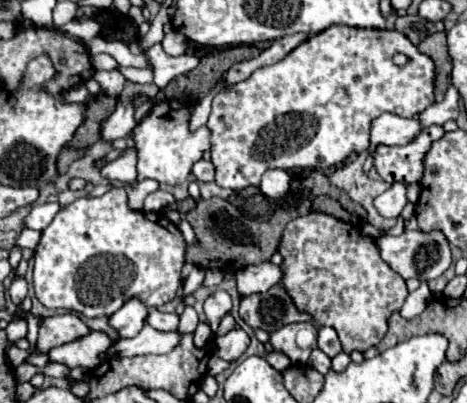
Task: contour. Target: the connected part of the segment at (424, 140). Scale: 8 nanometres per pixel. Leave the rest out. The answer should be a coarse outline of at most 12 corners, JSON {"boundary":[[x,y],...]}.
{"boundary":[[442,126],[406,146],[378,144],[374,166],[388,184],[418,182]]}

